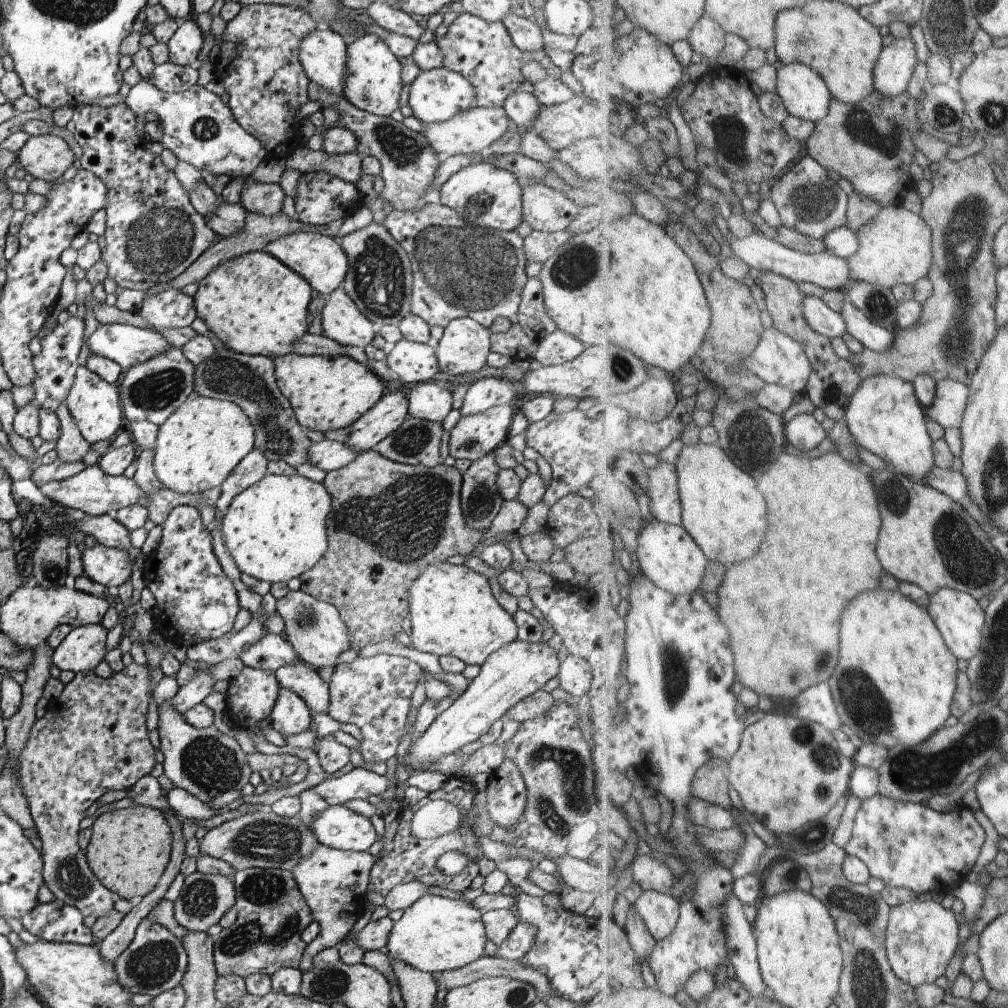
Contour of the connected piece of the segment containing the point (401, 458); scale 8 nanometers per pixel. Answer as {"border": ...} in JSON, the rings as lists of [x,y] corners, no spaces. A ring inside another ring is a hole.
{"border":[[[408,417],[398,430],[374,446],[380,455],[397,463],[434,468],[440,465],[442,423]]]}

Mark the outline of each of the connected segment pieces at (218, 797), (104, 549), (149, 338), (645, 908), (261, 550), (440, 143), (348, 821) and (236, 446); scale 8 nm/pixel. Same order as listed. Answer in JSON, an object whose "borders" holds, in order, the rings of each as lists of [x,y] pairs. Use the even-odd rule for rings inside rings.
{"borders":[[[[170,699],[159,706],[157,728],[161,740],[160,749],[164,754],[163,772],[174,786],[187,790],[197,798],[199,804],[208,804],[210,808],[225,809],[227,804],[240,796],[252,771],[246,762],[246,753],[233,738],[215,726],[197,729],[188,724]]],[[[100,543],[81,553],[82,566],[88,578],[107,588],[117,588],[133,571],[128,552]]],[[[120,323],[99,326],[88,338],[86,346],[89,354],[110,358],[122,368],[146,362],[168,348],[174,348],[160,332]]],[[[656,889],[645,890],[636,906],[658,939],[672,936],[683,915],[683,902]]],[[[267,473],[256,484],[239,492],[228,506],[222,519],[222,538],[224,546],[234,558],[241,574],[248,574],[274,584],[288,582],[303,572],[310,570],[327,551],[328,528],[326,520],[330,514],[332,499],[323,483],[314,482],[296,474],[274,475]]],[[[474,106],[474,108],[466,108],[464,112],[458,112],[456,116],[452,116],[446,122],[422,123],[420,133],[428,140],[430,148],[433,148],[436,152],[436,156],[444,159],[449,156],[456,156],[456,154],[486,152],[487,147],[494,140],[498,140],[504,132],[511,129],[514,129],[514,127],[503,106],[500,106],[500,108]]],[[[329,805],[314,818],[314,834],[321,844],[346,851],[367,851],[379,840],[377,821],[343,805]]],[[[198,397],[181,404],[159,426],[153,448],[156,478],[180,493],[203,493],[219,487],[236,465],[255,448],[255,430],[246,412],[233,402]]]]}

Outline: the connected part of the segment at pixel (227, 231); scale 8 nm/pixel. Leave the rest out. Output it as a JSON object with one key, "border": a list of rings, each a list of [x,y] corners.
{"border":[[[220,198],[216,210],[204,218],[218,238],[226,238],[244,228],[246,213],[247,210],[240,203],[228,203]]]}

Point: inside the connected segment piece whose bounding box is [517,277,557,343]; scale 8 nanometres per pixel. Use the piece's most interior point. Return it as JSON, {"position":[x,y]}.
{"position":[532,316]}

